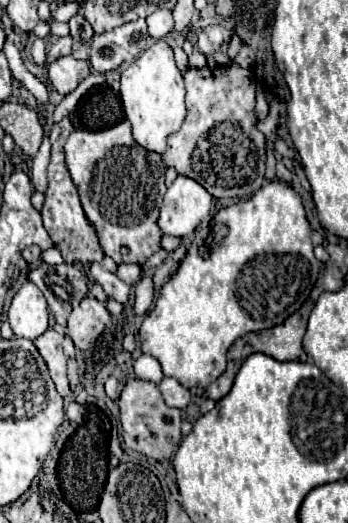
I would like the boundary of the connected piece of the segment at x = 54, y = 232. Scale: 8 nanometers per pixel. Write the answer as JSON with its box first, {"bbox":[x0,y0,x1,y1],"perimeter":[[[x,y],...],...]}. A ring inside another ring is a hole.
{"bbox":[41,117,105,264],"perimeter":[[[69,117],[63,118],[59,122],[59,126],[51,128],[51,134],[49,134],[51,136],[51,162],[47,168],[49,188],[45,192],[45,204],[43,204],[41,216],[43,216],[45,230],[49,232],[55,246],[63,254],[65,262],[93,264],[93,262],[101,262],[105,258],[105,252],[101,250],[101,244],[97,242],[97,230],[93,230],[93,224],[85,218],[85,212],[81,208],[75,184],[73,184],[69,170],[65,166],[65,156],[63,156],[65,138],[68,138],[73,130],[74,127]]]}

